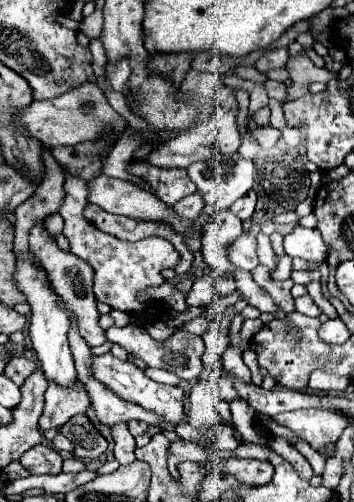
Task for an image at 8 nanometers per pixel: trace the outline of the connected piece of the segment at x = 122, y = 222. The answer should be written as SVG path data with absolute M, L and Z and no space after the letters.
M89 204L85 208L85 216L97 228L103 228L105 232L111 232L113 236L119 236L121 240L135 242L135 240L141 240L145 236L159 236L159 238L169 240L181 256L179 264L175 266L177 274L189 272L189 268L193 264L193 252L187 248L187 242L179 234L175 234L175 230L169 228L167 224L155 224L155 222L141 222L141 220L133 220L133 218L123 218L123 216L117 216L117 214L109 214L109 212L105 212L103 208L99 208L95 204Z

